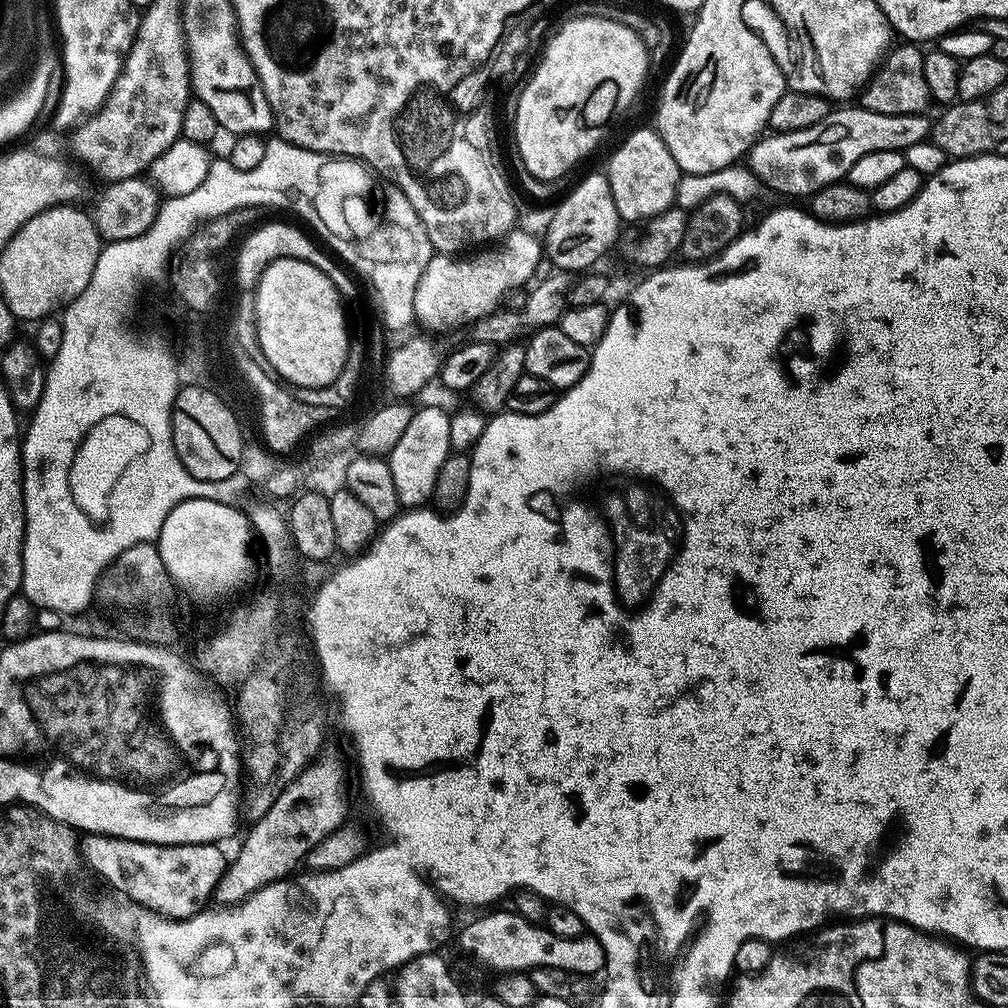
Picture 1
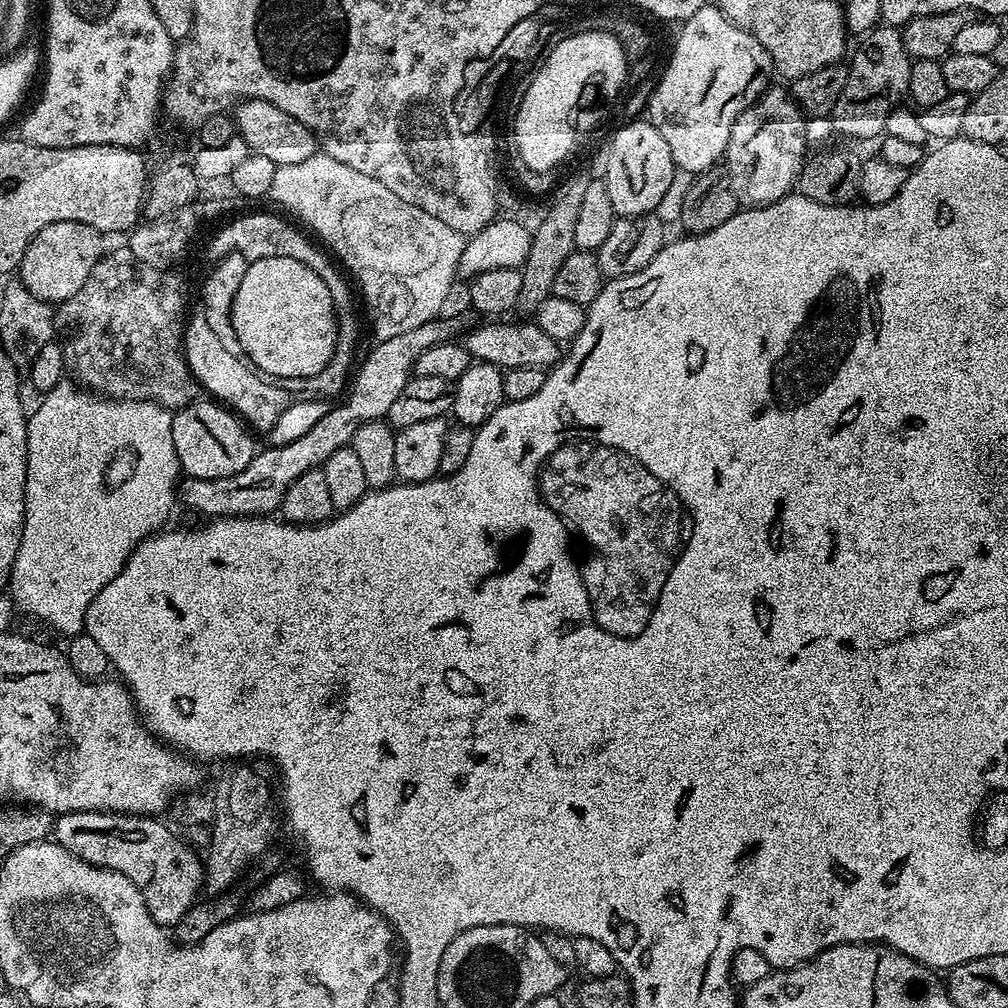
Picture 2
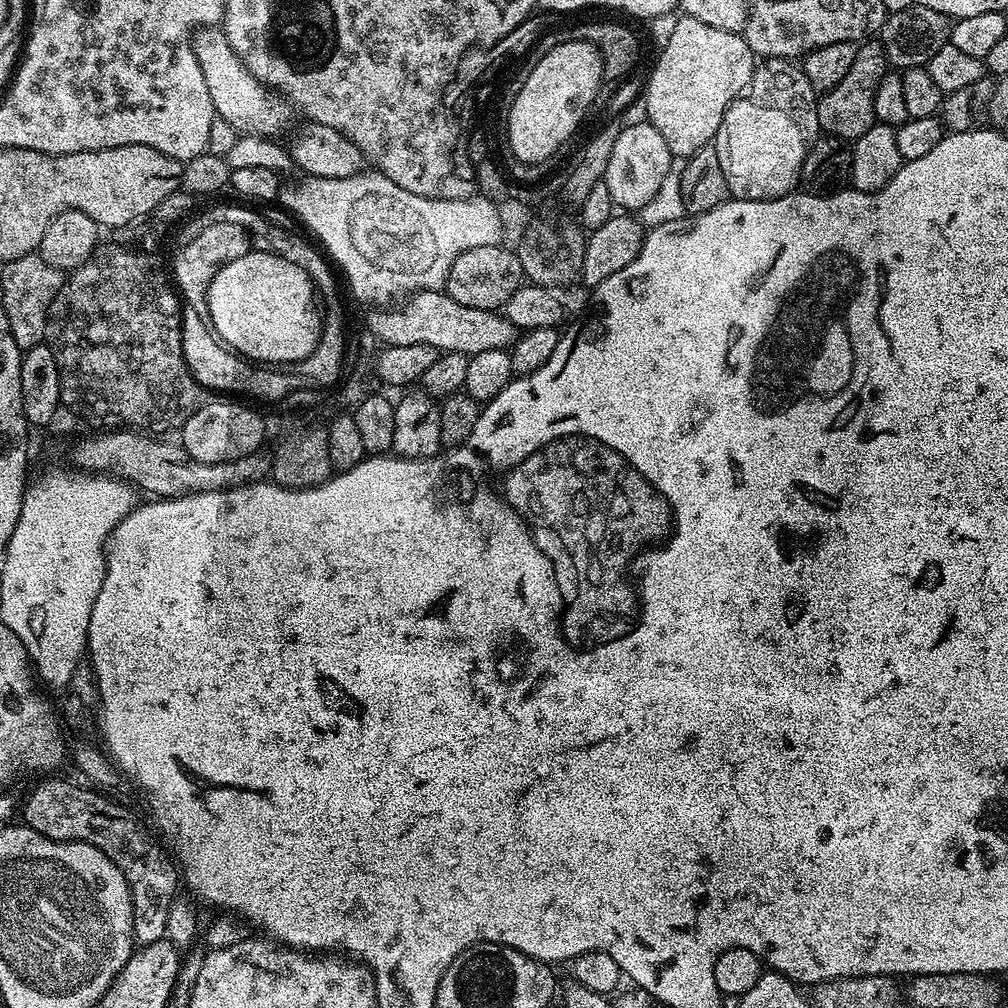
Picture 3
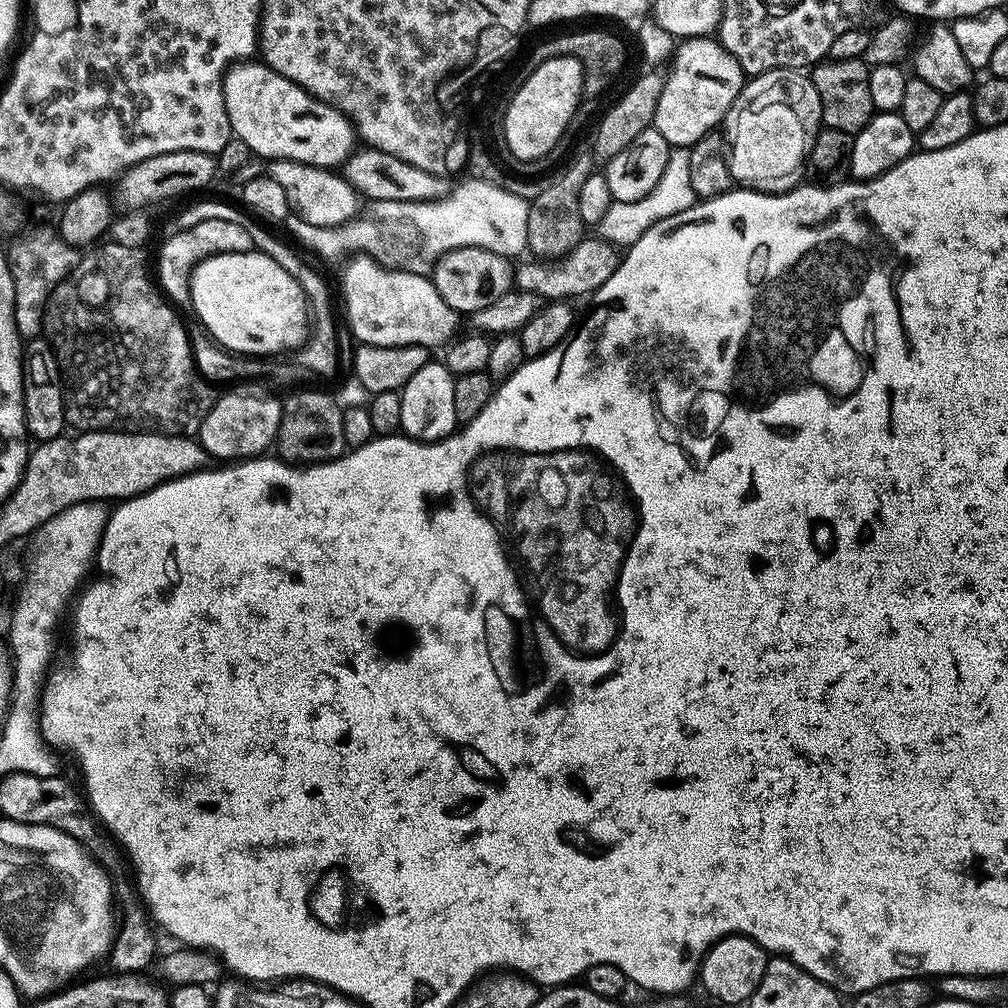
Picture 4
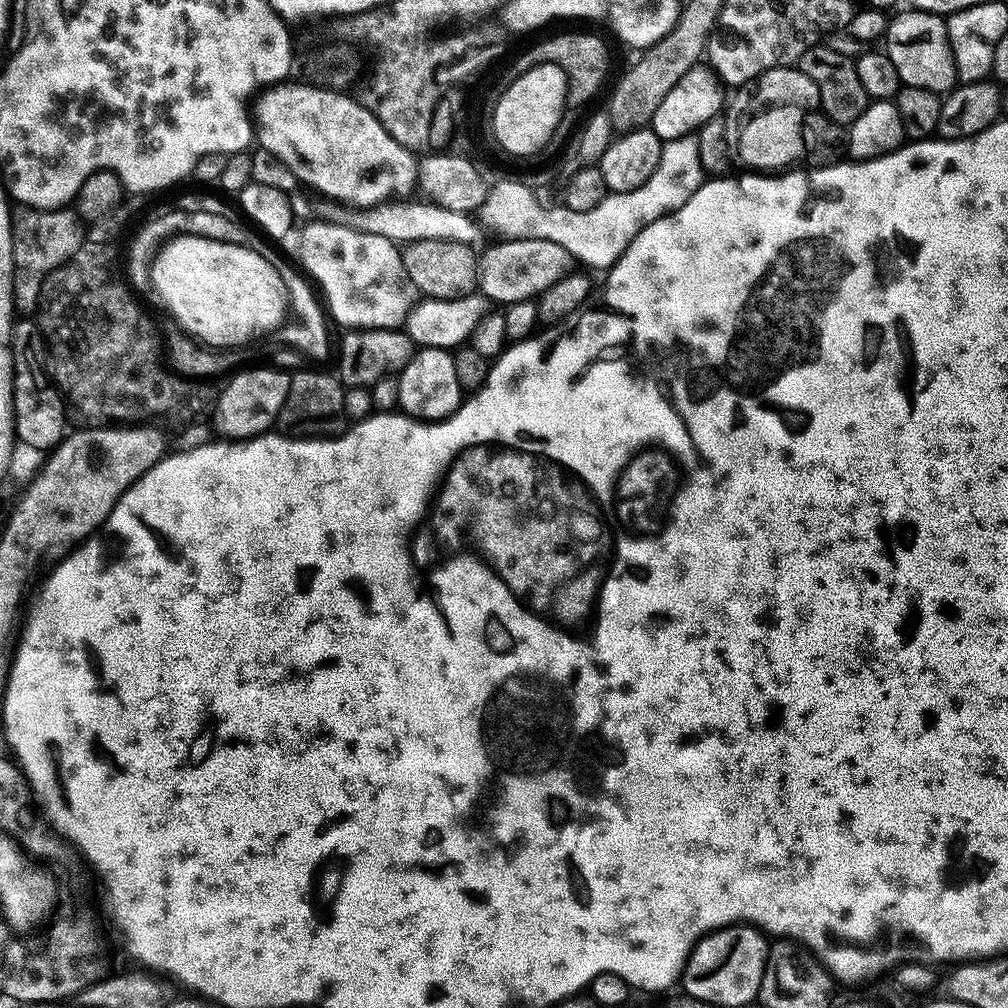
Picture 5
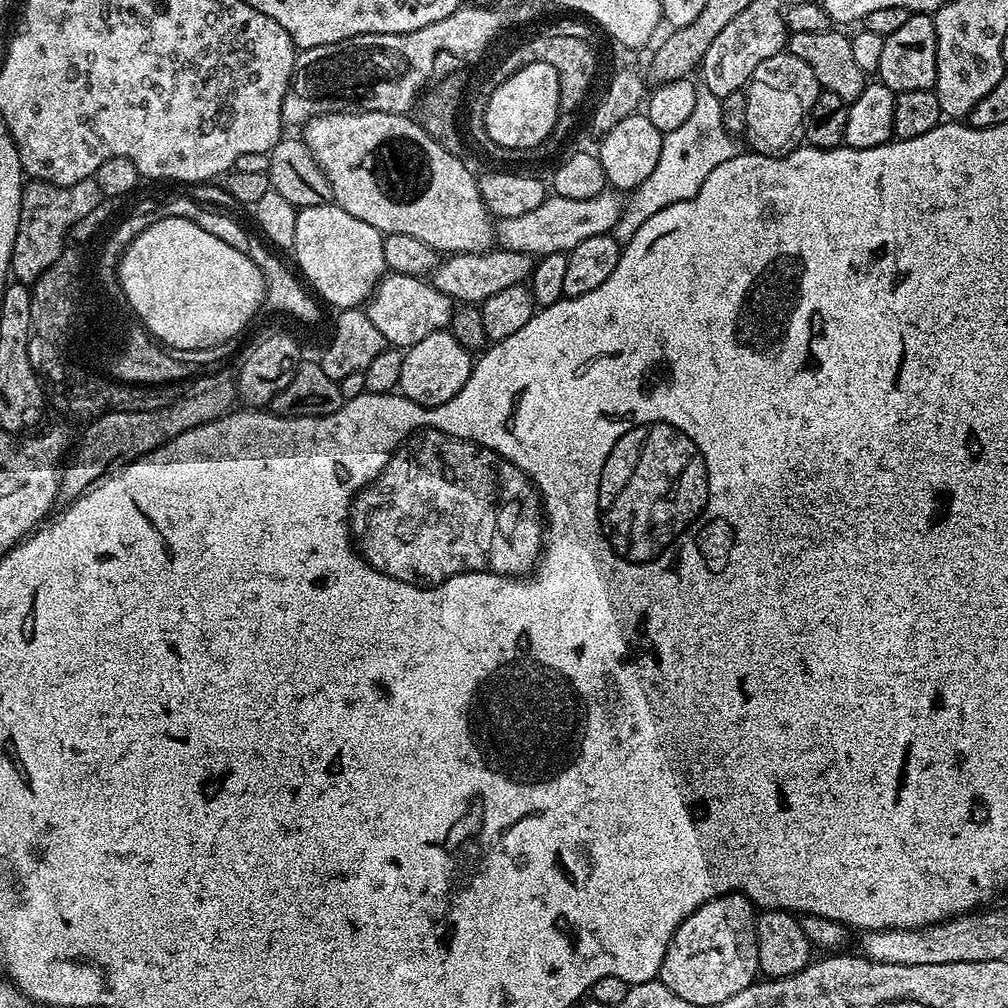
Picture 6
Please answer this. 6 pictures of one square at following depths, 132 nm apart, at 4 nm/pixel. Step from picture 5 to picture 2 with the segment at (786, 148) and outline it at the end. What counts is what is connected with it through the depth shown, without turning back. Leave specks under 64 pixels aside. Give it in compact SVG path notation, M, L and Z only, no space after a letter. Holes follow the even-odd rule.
M756 128L750 142L744 140L742 144L728 144L722 160L725 165L728 163L728 185L734 190L740 206L777 204L793 191L800 174L800 165L784 152L784 148L780 148L780 144L776 144L776 136L772 136L772 132L764 132L764 128Z

